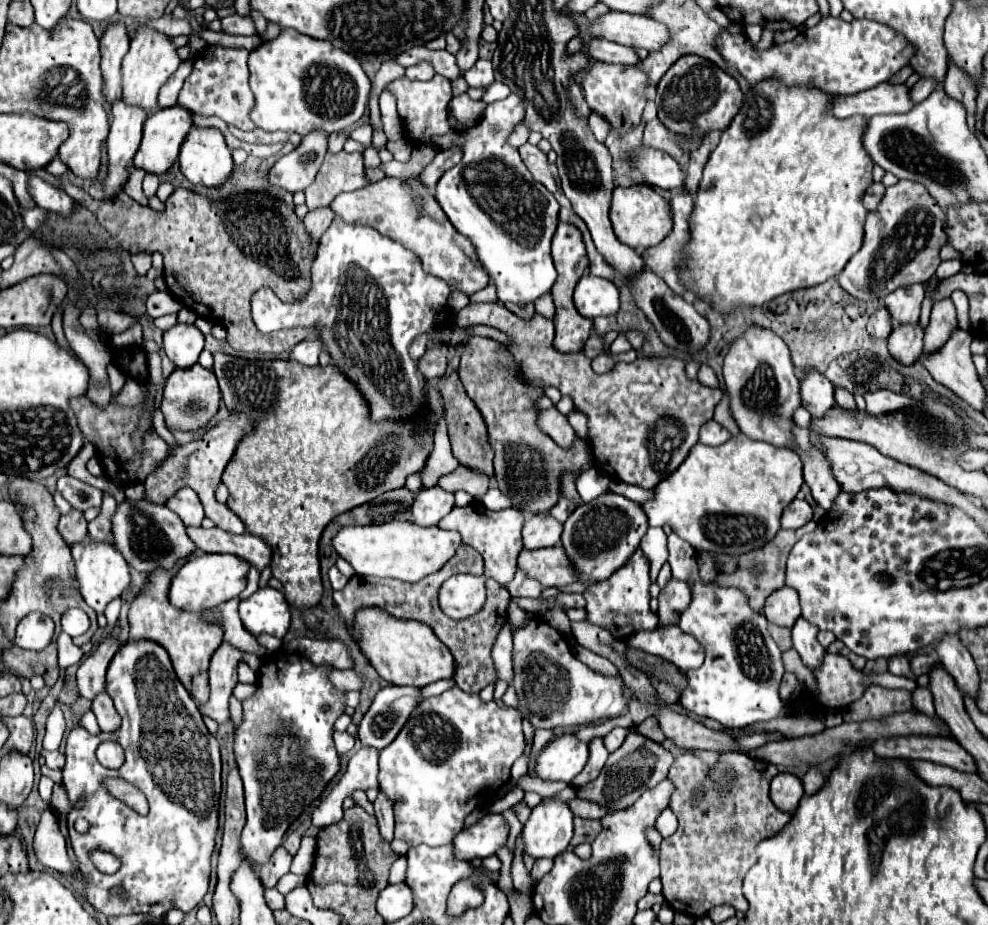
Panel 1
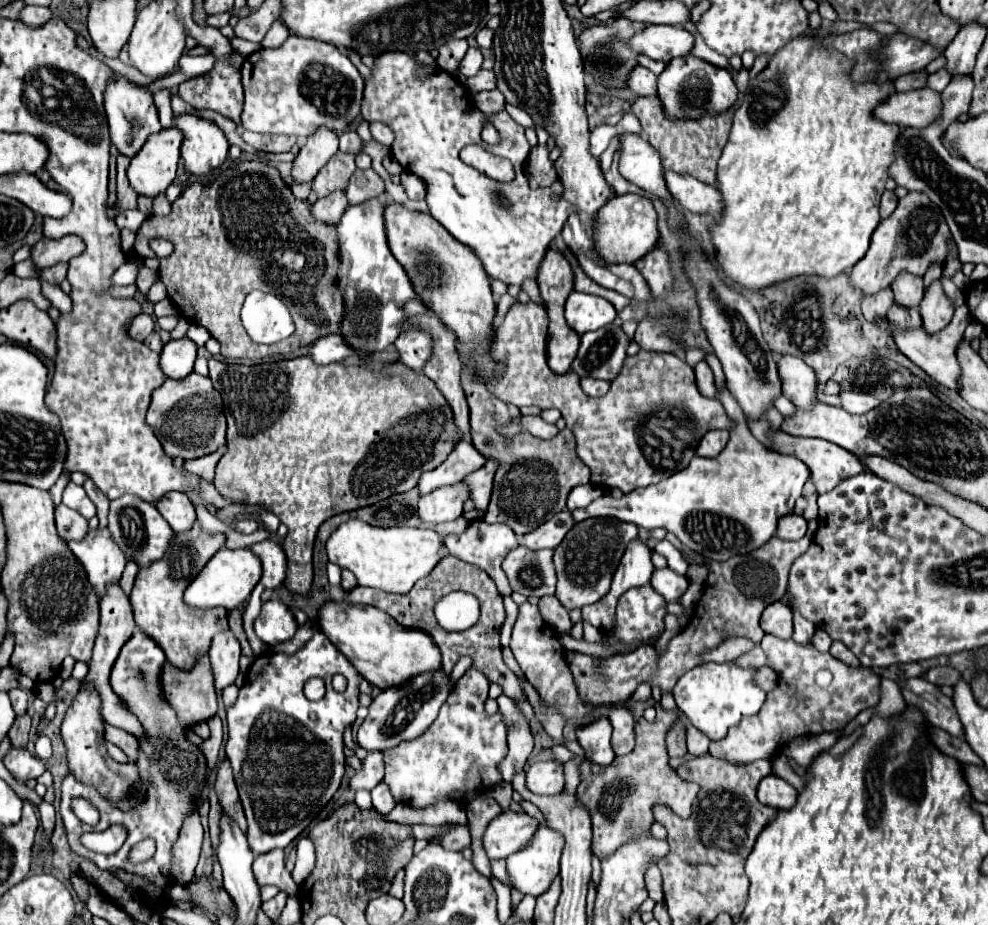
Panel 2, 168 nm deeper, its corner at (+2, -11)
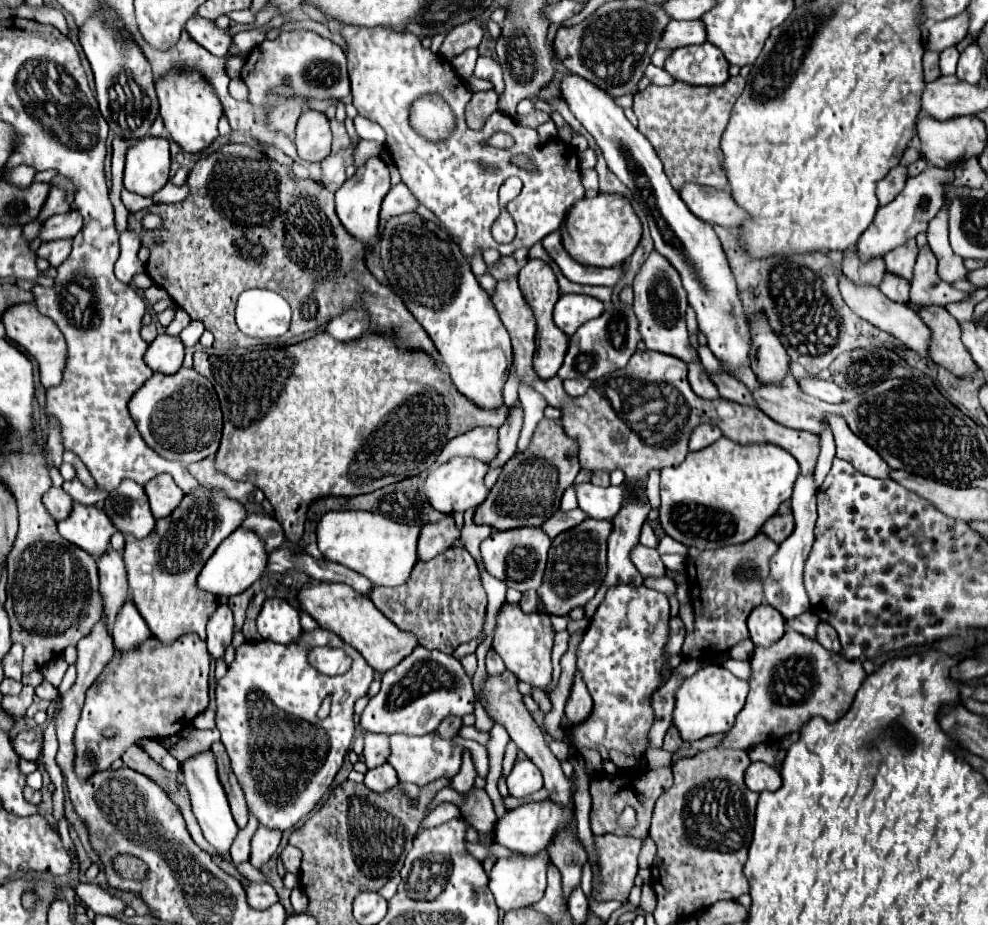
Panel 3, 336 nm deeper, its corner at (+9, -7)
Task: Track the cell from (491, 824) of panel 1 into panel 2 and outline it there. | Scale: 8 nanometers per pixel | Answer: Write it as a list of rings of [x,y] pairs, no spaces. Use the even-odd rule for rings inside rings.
[[[505,811],[495,817],[483,837],[483,847],[489,859],[505,859],[527,847],[541,823],[527,813]]]

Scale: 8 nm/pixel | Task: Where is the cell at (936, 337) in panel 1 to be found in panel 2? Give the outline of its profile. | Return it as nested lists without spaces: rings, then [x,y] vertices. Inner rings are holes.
[[[939,279],[925,289],[923,303],[919,303],[919,313],[927,333],[937,333],[949,325],[953,317],[953,301],[945,295]]]

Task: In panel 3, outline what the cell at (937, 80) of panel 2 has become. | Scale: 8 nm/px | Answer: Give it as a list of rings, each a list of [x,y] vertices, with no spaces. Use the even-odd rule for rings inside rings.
[[[950,47],[950,51],[942,51],[940,53],[940,73],[942,75],[954,75],[958,57],[960,57],[960,53],[956,51],[956,47]]]

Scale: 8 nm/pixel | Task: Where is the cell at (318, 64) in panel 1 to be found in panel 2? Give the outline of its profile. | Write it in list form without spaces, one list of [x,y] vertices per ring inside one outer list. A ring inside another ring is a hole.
[[[289,35],[289,39],[275,49],[259,49],[245,57],[241,65],[243,89],[245,89],[245,107],[241,113],[241,125],[255,133],[285,133],[309,137],[317,127],[325,125],[333,131],[345,131],[349,123],[359,115],[363,99],[363,77],[357,67],[331,43],[319,43],[315,39],[303,39]]]

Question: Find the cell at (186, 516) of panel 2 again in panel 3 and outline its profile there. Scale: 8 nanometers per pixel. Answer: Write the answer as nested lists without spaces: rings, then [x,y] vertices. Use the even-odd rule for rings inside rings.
[[[166,473],[152,479],[152,483],[146,483],[144,491],[150,499],[150,507],[152,507],[152,513],[156,519],[164,519],[164,517],[172,515],[172,511],[180,505],[180,499],[184,497],[180,487]]]

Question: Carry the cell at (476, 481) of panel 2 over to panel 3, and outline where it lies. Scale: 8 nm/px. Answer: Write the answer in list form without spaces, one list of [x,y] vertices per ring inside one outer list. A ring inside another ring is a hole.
[[[518,403],[510,409],[508,423],[504,423],[504,427],[498,429],[498,455],[488,463],[490,469],[504,465],[516,453],[516,441],[518,441],[520,429],[522,429],[522,409]]]

